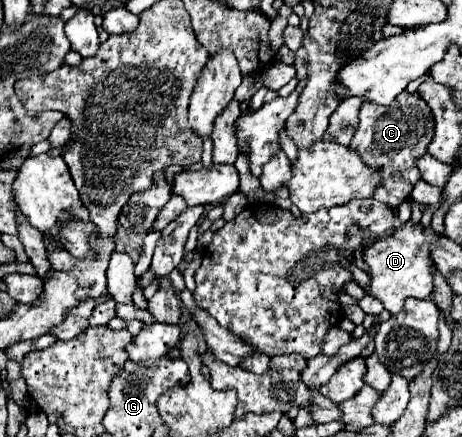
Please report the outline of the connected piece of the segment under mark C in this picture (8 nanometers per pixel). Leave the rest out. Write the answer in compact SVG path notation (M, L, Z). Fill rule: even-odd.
M405 90L399 94L399 98L395 98L391 106L375 106L373 102L363 104L359 120L361 124L349 146L361 154L367 166L383 168L383 180L381 186L375 190L373 198L385 202L391 208L397 208L411 194L417 180L421 180L415 162L419 162L419 158L427 154L427 146L433 140L435 122L431 108L417 92L411 94Z

